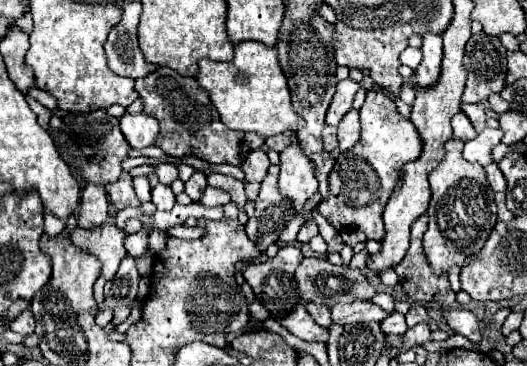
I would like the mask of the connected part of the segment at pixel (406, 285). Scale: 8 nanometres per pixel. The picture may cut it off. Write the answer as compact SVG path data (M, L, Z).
M423 214L411 226L411 248L405 254L403 262L393 270L399 276L399 282L405 294L421 304L439 302L443 308L451 308L455 304L455 292L447 276L437 276L423 252L423 234L427 230L427 216Z

